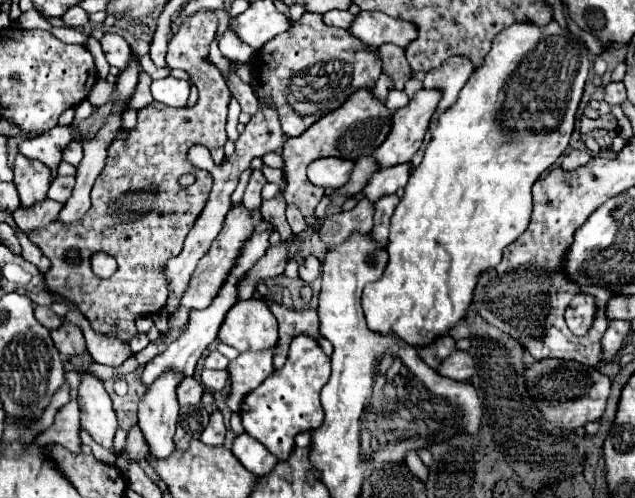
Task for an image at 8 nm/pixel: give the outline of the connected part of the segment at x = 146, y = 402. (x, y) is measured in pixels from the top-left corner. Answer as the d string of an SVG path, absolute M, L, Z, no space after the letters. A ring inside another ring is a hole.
M165 369L147 389L147 393L143 395L143 399L139 401L139 427L145 435L145 441L151 449L153 455L157 455L159 459L165 459L173 453L175 443L173 443L173 435L175 435L175 425L177 425L177 417L179 417L179 403L177 403L177 385L181 383L185 375L177 373L173 369Z

